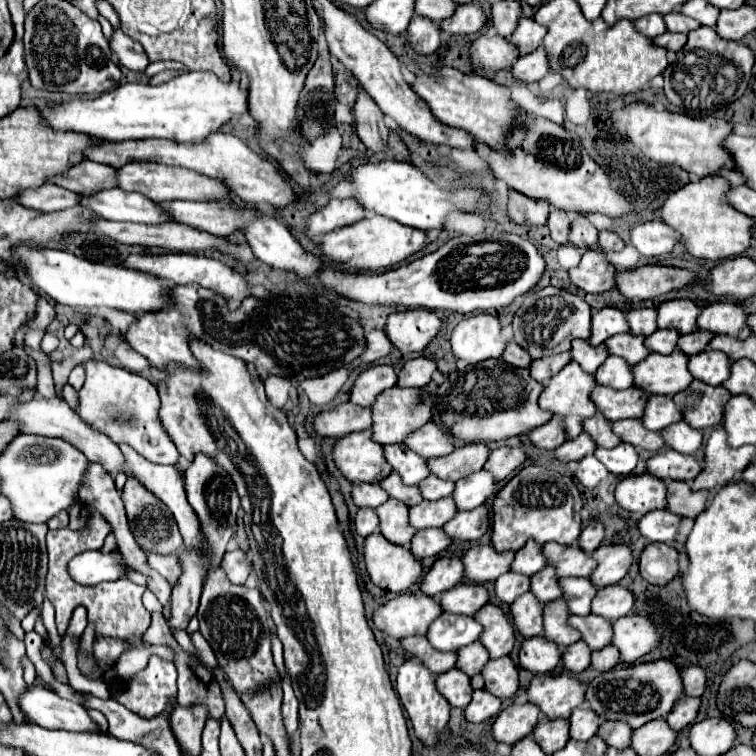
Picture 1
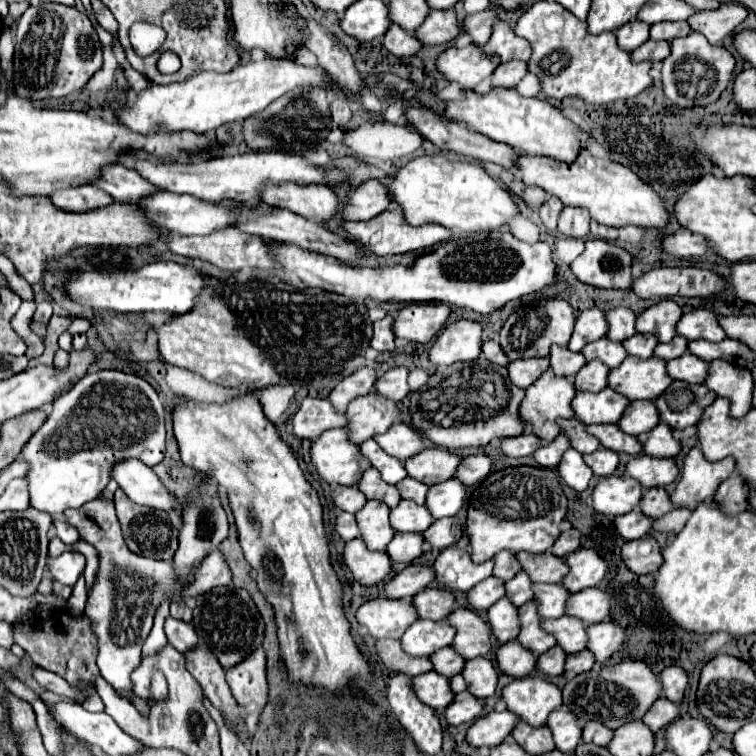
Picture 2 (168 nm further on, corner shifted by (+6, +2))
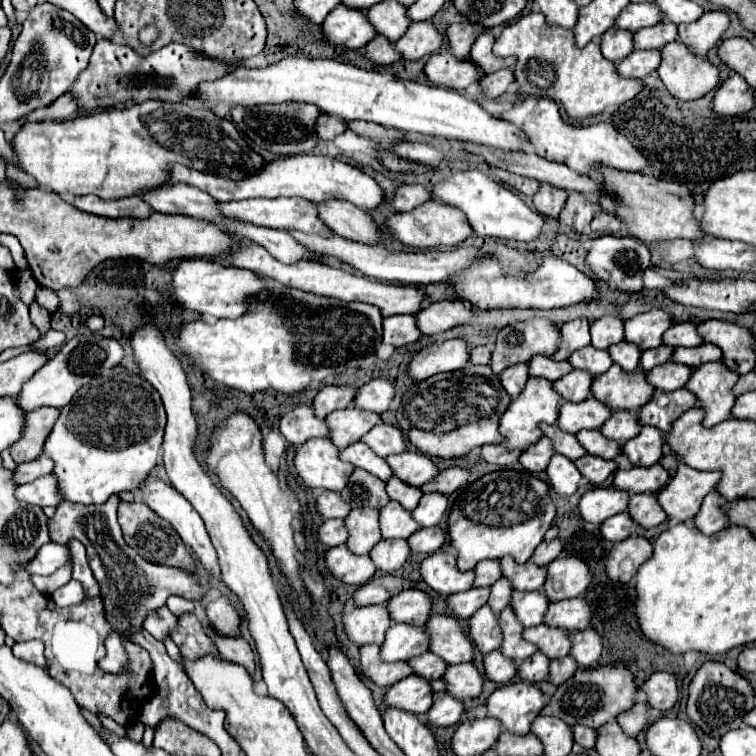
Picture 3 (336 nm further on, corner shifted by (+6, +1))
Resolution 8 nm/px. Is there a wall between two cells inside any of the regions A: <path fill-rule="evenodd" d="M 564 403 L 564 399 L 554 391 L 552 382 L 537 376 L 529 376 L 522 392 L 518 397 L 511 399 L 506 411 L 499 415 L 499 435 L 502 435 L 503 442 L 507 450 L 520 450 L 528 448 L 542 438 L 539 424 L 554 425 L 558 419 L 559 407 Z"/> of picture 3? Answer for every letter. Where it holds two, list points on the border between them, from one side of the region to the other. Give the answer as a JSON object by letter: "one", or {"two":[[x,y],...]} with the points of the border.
{"A":"one"}

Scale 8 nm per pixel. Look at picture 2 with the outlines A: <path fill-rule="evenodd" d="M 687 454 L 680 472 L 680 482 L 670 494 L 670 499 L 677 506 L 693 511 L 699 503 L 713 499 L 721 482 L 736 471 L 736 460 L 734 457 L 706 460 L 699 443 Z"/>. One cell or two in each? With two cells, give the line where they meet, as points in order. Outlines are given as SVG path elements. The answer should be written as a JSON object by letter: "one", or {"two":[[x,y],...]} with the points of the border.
{"A":"one"}

